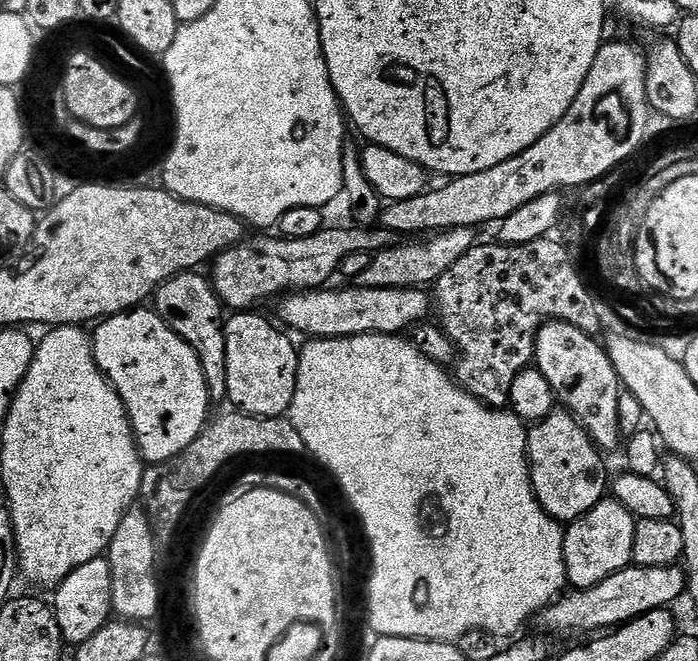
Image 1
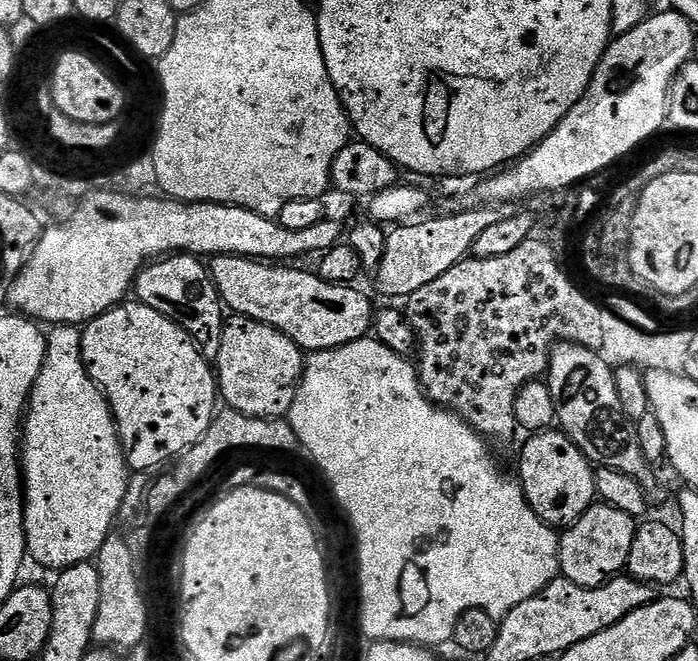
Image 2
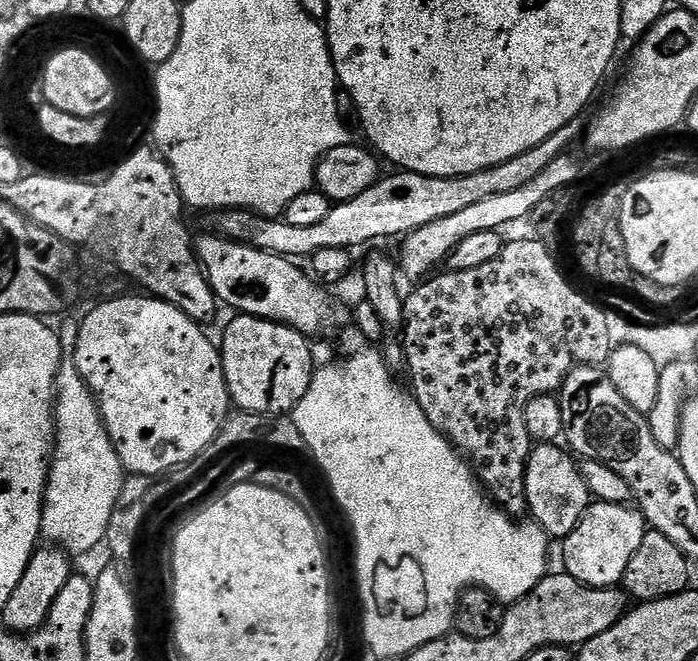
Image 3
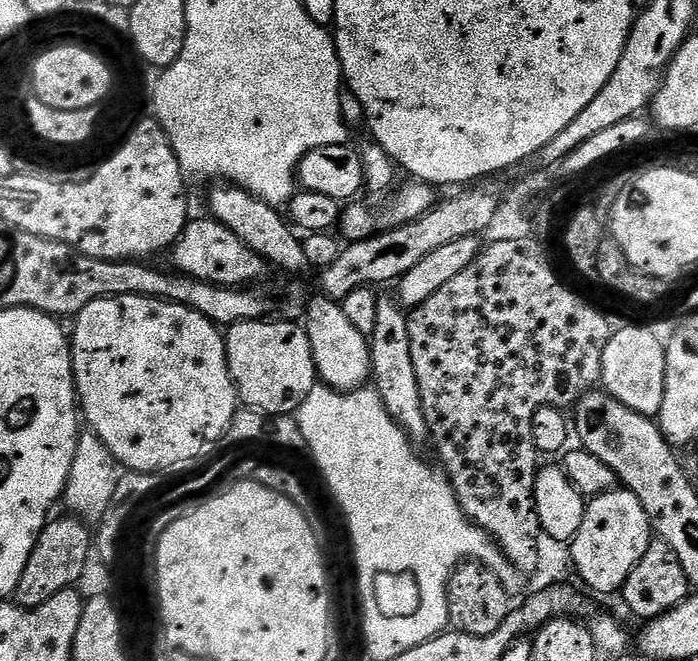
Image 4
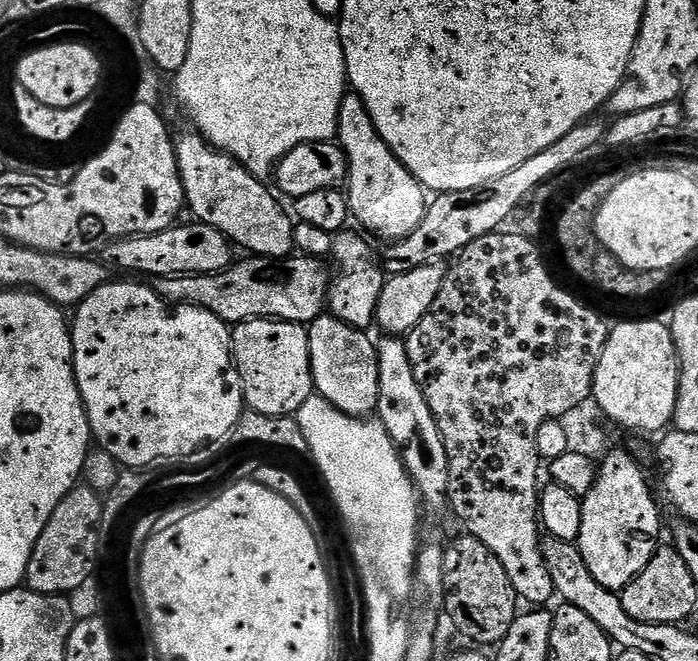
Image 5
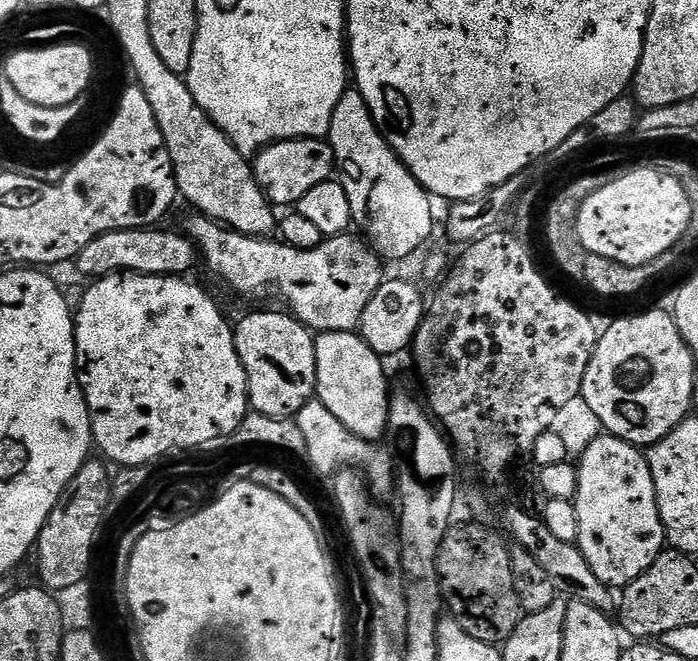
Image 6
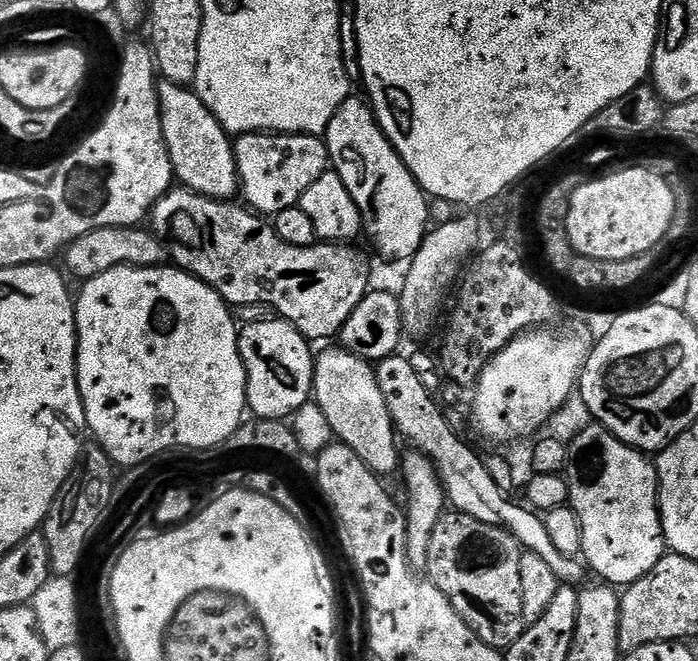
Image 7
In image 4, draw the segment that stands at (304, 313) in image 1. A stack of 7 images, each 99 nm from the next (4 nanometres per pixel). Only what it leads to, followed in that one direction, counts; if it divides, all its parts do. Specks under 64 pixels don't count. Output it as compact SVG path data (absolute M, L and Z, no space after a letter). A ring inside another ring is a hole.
M215 218L189 219L182 234L170 249L171 256L173 264L171 267L177 273L192 276L202 282L217 284L223 288L242 288L249 282L259 281L256 279L263 274L264 268L266 269L266 261L254 250L250 250L246 242L238 238L238 234L234 234Z

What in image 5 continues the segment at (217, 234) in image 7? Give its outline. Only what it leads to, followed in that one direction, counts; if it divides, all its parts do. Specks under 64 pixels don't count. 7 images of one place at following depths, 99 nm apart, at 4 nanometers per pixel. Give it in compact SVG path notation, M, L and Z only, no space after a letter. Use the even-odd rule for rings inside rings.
M341 231L332 246L331 259L336 260L336 272L334 268L328 289L327 307L331 315L346 322L351 328L368 330L368 327L376 324L378 298L382 298L386 273L378 263L378 256L372 253L371 246L358 233L348 231Z

